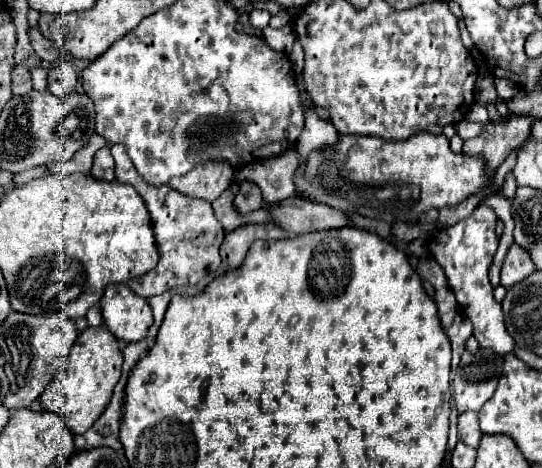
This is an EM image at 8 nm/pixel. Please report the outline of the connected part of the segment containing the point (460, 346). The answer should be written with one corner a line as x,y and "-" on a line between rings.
457,315
453,325
445,331
451,341
451,347
453,347
453,367
459,365
459,357
465,351
465,341
471,337
471,331
473,331
471,321
465,315

